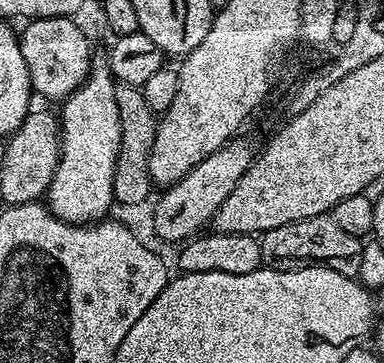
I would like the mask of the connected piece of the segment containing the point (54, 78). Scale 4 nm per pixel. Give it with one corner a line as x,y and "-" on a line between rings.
68,16
31,20
18,36
20,52
24,54
24,62
28,66
30,87
46,100
65,100
90,77
90,40
76,21

